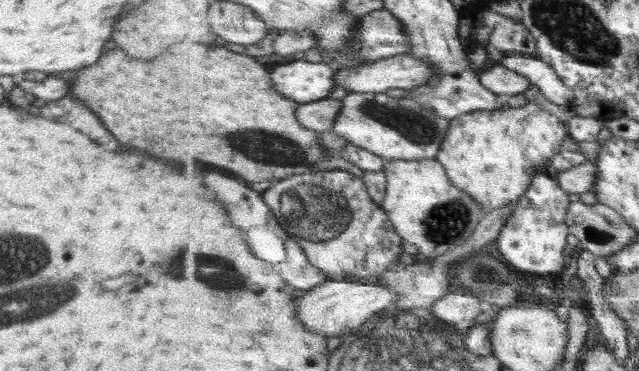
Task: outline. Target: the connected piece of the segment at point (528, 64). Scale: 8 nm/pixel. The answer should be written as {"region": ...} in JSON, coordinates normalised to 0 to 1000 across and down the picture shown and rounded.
{"region":[[[792,146],[786,173],[812,199],[823,202],[834,226],[844,229],[851,256],[869,280],[890,283],[901,267],[900,245],[878,216],[869,183],[844,151]]]}

